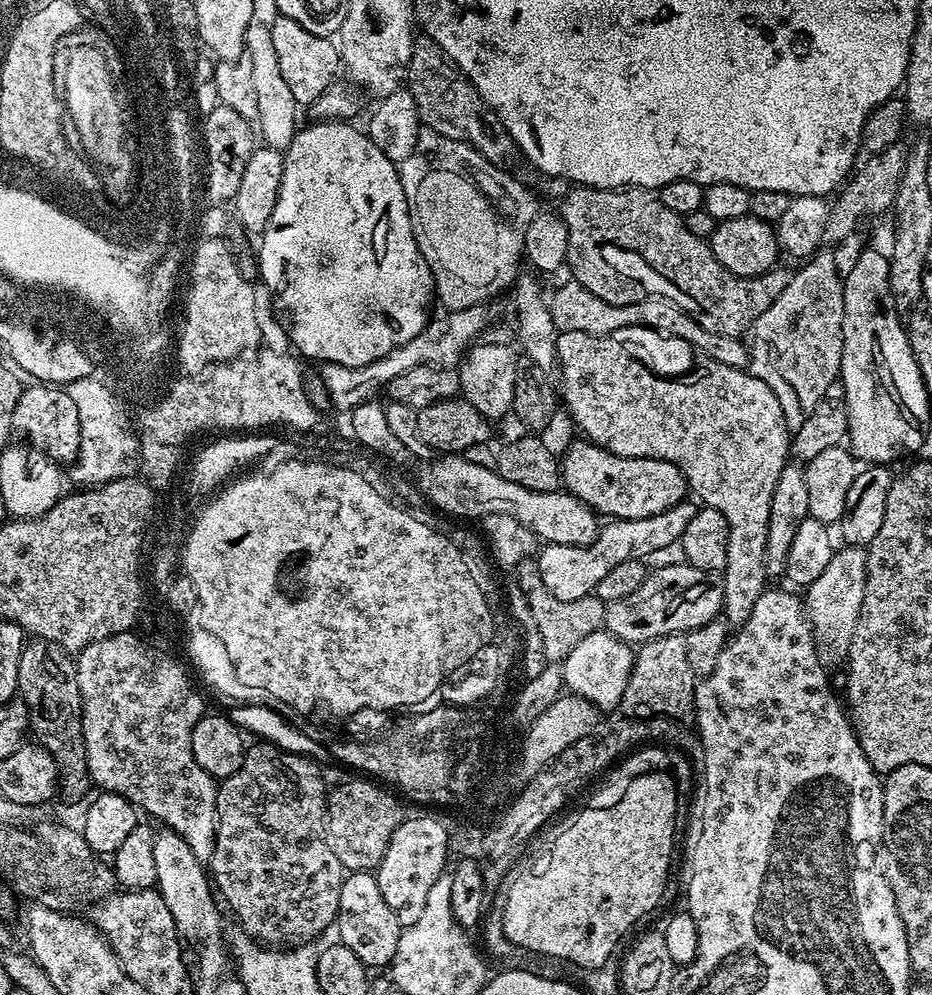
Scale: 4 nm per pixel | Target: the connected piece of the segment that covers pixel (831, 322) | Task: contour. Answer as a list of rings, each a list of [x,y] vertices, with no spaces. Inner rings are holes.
[[[821,250],[805,264],[808,264],[805,268],[791,273],[786,290],[774,298],[774,306],[770,306],[766,314],[758,314],[746,333],[747,371],[774,390],[778,404],[782,406],[782,414],[792,430],[800,428],[802,422],[814,414],[814,406],[818,406],[829,386],[837,383],[844,341],[844,281],[836,268],[835,251]]]

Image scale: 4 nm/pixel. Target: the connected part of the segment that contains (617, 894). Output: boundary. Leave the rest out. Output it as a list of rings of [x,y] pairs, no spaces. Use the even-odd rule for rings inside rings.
[[[667,771],[642,774],[633,778],[614,806],[581,807],[582,810],[545,846],[520,864],[504,896],[504,912],[499,913],[504,938],[553,956],[576,968],[601,968],[613,958],[616,943],[632,928],[639,916],[652,912],[664,896],[668,867],[672,864],[672,839],[676,836],[677,781]]]

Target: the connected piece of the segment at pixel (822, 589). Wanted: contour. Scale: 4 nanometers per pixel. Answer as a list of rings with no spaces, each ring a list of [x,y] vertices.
[[[840,546],[835,549],[819,578],[807,585],[803,593],[804,614],[812,628],[812,639],[816,641],[816,650],[825,661],[843,661],[862,610],[862,598],[866,594],[867,551],[860,546]]]

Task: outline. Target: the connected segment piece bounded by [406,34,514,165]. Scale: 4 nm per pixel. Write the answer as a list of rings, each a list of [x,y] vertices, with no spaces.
[[[415,37],[412,57],[407,66],[406,87],[414,98],[421,125],[432,128],[452,139],[465,140],[477,148],[490,162],[503,165],[504,159],[514,152],[512,139],[502,126],[500,117],[478,94],[467,76],[452,63],[445,52],[430,37]]]

